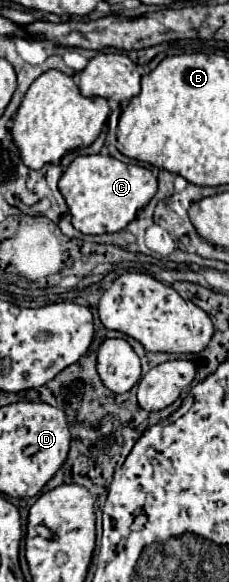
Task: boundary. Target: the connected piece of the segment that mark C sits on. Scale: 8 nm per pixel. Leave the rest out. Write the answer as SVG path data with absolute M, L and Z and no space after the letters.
M77 156L59 180L73 226L83 234L109 234L123 230L157 192L157 178L149 168L125 164L111 156Z

